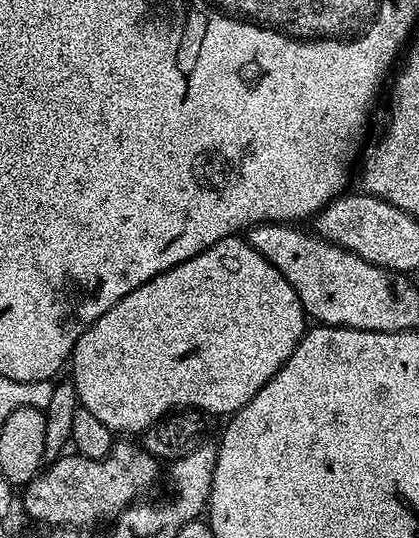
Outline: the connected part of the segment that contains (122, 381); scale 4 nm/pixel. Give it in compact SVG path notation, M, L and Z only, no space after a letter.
M241 235L229 236L216 242L208 250L188 258L188 262L180 262L156 274L151 280L144 282L144 286L136 286L132 294L120 298L116 306L100 314L100 318L96 318L96 322L92 322L92 326L88 326L88 330L84 330L84 334L80 334L76 342L72 357L72 368L74 364L72 383L78 395L79 405L92 410L92 414L96 414L96 418L100 418L100 422L104 422L104 426L108 426L115 434L121 434L121 432L141 434L148 426L152 426L163 416L175 410L197 410L203 414L211 414L210 412L233 414L240 411L286 365L288 358L296 350L296 346L307 331L307 314L302 308L296 290L288 286L288 278L284 278L284 274L280 274L280 270L276 270L272 262L268 262L258 253L250 245L249 239Z

